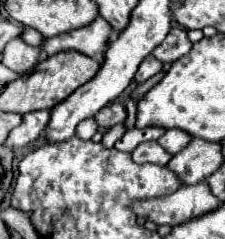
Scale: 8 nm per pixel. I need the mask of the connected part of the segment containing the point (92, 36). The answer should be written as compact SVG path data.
M97 16L97 20L85 28L77 28L73 32L65 32L61 36L45 38L41 44L41 50L45 50L47 56L53 56L63 50L77 50L87 56L95 56L97 52L101 52L107 46L109 34L111 34L109 22L105 22L101 16Z

